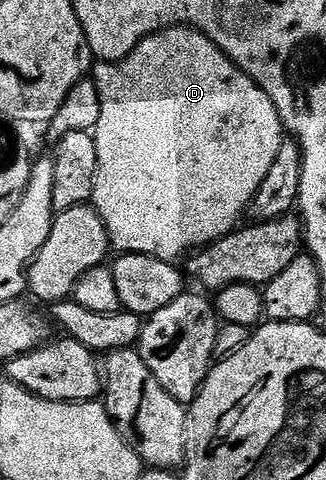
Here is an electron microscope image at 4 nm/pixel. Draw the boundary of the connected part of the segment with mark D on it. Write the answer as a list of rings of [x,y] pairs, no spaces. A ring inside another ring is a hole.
[[[173,27],[151,33],[149,37],[145,37],[138,43],[138,47],[134,47],[134,51],[128,57],[120,61],[99,62],[94,69],[94,80],[101,99],[101,114],[94,130],[98,151],[98,171],[94,179],[94,195],[91,204],[95,206],[102,223],[105,224],[111,248],[115,251],[117,249],[116,253],[120,255],[141,253],[157,257],[158,260],[176,263],[179,262],[180,256],[183,258],[193,251],[213,245],[218,239],[233,232],[241,224],[240,212],[243,209],[245,212],[251,206],[258,187],[262,187],[270,167],[274,167],[274,159],[278,159],[278,151],[286,140],[284,124],[280,121],[270,95],[266,95],[263,87],[239,65],[231,61],[207,34],[191,27]]]

